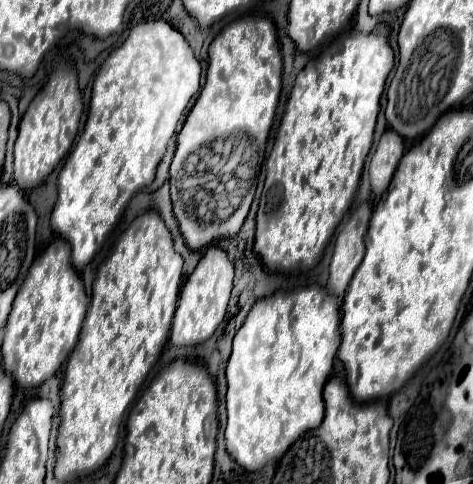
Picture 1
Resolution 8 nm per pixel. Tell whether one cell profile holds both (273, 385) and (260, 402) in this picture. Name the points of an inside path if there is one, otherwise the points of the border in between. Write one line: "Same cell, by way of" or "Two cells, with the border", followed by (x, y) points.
Same cell, by way of (265, 394)

